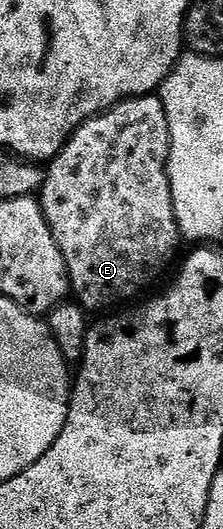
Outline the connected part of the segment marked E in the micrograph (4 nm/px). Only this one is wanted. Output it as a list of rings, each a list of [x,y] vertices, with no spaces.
[[[145,94],[141,98],[128,100],[116,106],[114,110],[100,117],[93,118],[91,121],[86,122],[84,126],[80,126],[75,131],[74,136],[67,141],[63,151],[59,153],[59,157],[54,159],[52,166],[55,167],[52,170],[48,169],[46,171],[43,189],[39,191],[37,201],[39,207],[43,209],[43,215],[49,224],[49,228],[53,232],[53,240],[57,240],[57,248],[61,248],[61,256],[67,265],[67,274],[71,277],[71,294],[74,301],[82,306],[88,315],[95,316],[95,314],[101,313],[102,310],[115,312],[120,308],[127,308],[132,304],[138,303],[144,297],[142,294],[146,290],[153,289],[162,280],[163,273],[170,268],[171,261],[174,260],[175,253],[179,250],[179,242],[181,243],[177,216],[173,208],[173,192],[171,191],[169,172],[167,171],[170,151],[169,120],[163,107],[163,99],[155,94]]]

